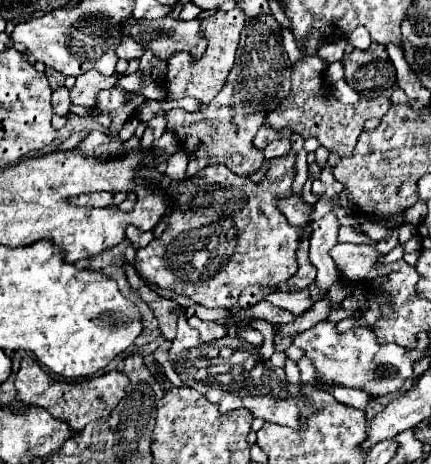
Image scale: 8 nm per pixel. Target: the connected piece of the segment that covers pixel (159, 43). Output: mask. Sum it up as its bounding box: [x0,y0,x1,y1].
[117,17,205,61]

